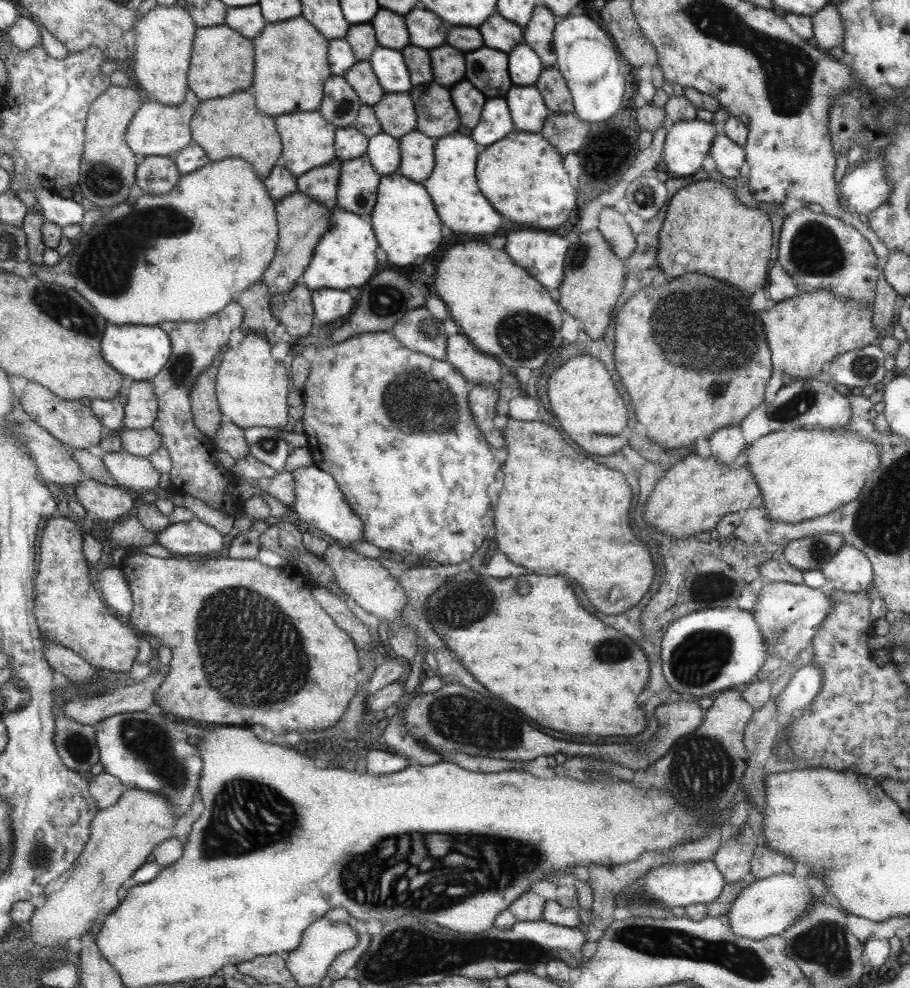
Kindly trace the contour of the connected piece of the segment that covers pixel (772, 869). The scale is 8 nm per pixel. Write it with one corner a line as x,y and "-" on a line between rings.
759,842
750,860
750,874
754,878
762,879
776,874
792,874
793,862
785,860
784,854
772,850
767,843

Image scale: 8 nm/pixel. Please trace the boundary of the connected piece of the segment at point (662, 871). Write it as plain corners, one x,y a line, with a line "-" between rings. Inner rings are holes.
709,859
692,863
663,863
655,869
649,869
642,879
642,892
656,900
662,908
675,908
690,904
710,903
721,892
724,877
716,865

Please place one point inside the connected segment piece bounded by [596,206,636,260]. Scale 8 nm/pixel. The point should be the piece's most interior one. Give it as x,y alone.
612,226

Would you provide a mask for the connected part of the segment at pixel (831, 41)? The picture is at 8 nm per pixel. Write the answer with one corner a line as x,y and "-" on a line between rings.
829,3
824,9
819,10
811,17
811,23
811,40
818,49
829,50
842,45
844,28
833,4

